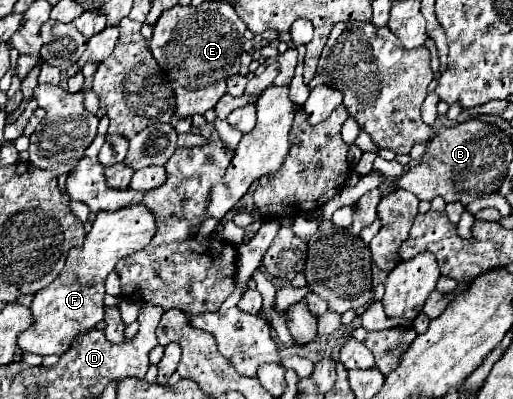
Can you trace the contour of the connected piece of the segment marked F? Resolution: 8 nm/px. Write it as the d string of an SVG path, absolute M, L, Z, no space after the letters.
M143 205L117 209L113 213L107 213L107 211L97 213L97 219L93 221L91 231L85 235L83 245L71 249L71 253L67 255L63 273L59 273L59 277L55 277L55 281L47 285L47 289L41 289L39 293L35 293L35 297L23 295L17 299L17 303L25 307L31 305L29 309L33 315L31 329L19 333L17 347L37 355L65 353L73 337L89 331L103 319L105 277L113 271L119 259L149 245L153 235L155 235L155 219L149 213L149 209Z

